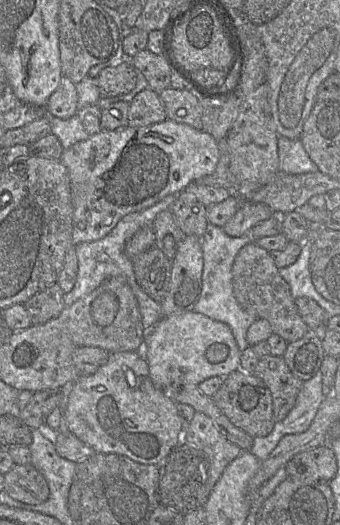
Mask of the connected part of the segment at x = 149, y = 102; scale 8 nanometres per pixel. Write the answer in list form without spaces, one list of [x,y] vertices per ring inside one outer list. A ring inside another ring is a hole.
[[[146,88],[129,104],[128,127],[145,127],[167,119],[158,92]]]

